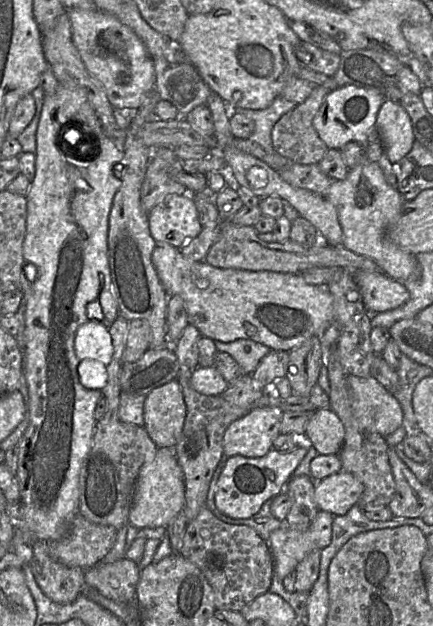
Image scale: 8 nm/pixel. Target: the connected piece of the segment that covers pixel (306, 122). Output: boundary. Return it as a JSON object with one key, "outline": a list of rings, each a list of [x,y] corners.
{"outline":[[[323,85],[313,87],[308,98],[296,104],[290,111],[281,116],[271,131],[274,150],[282,157],[298,164],[318,164],[328,150],[313,127],[313,118],[331,90]]]}

